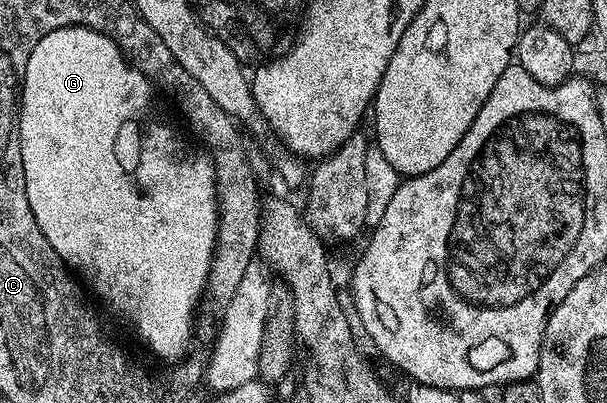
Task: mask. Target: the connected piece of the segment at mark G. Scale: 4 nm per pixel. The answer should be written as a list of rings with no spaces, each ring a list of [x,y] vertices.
[[[78,25],[71,27],[63,27],[59,31],[51,31],[51,35],[43,35],[43,39],[39,39],[39,43],[35,43],[35,51],[31,51],[31,59],[27,59],[27,71],[25,72],[25,83],[21,87],[21,154],[23,155],[23,175],[25,176],[25,190],[27,191],[27,203],[31,203],[31,211],[35,215],[35,226],[46,237],[48,243],[54,248],[57,256],[61,257],[65,265],[68,266],[74,274],[83,276],[89,280],[91,288],[97,292],[97,297],[103,304],[109,308],[109,313],[114,318],[120,319],[124,324],[129,324],[135,332],[141,336],[141,341],[154,353],[157,357],[181,357],[184,358],[185,352],[189,349],[189,340],[193,337],[193,312],[197,309],[197,300],[203,297],[209,284],[209,268],[213,266],[213,248],[217,242],[217,218],[219,216],[219,206],[217,203],[217,168],[213,166],[213,161],[204,148],[196,147],[192,149],[175,130],[163,122],[157,121],[157,117],[153,114],[153,93],[155,94],[155,86],[149,78],[141,74],[137,66],[122,53],[119,46],[113,42],[113,38],[103,35],[94,29],[84,29]]]

